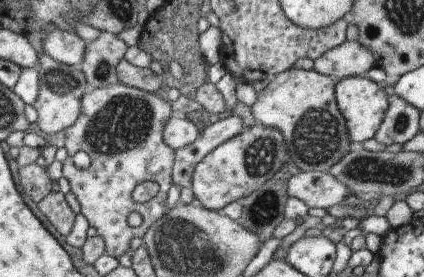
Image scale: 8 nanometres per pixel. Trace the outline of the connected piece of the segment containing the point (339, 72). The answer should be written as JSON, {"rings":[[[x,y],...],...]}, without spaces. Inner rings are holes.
{"rings":[[[357,40],[344,41],[313,60],[313,70],[332,77],[336,82],[353,76],[364,76],[374,65],[370,50],[362,48]]]}

